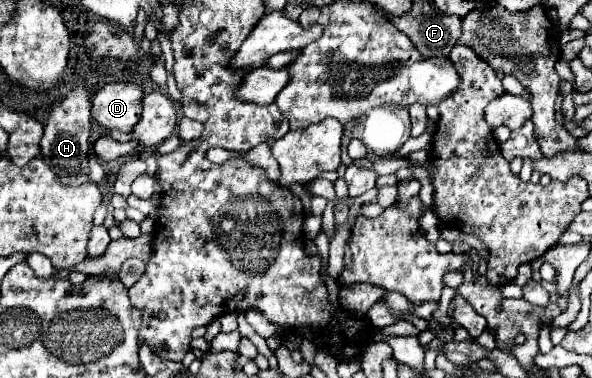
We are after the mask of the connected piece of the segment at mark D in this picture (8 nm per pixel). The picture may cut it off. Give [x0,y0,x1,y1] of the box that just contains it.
[92,83,144,133]

